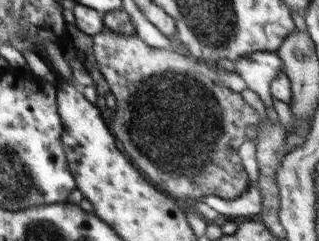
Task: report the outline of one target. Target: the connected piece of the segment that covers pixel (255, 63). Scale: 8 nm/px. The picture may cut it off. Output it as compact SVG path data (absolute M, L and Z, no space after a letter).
M251 52L249 55L236 60L236 73L247 82L247 88L260 96L267 117L276 122L279 118L273 106L270 85L278 73L284 72L283 62L274 52Z

